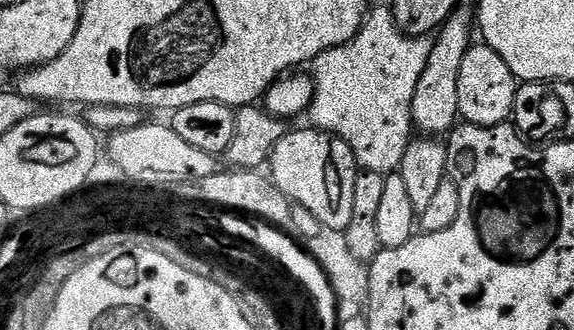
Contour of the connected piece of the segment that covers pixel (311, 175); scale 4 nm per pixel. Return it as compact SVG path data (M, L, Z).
M290 130L283 141L275 145L267 164L268 174L290 203L298 203L303 205L303 209L315 213L322 228L329 230L330 227L337 233L344 233L351 221L351 204L355 201L355 177L359 170L357 158L339 137L325 131L308 130Z

